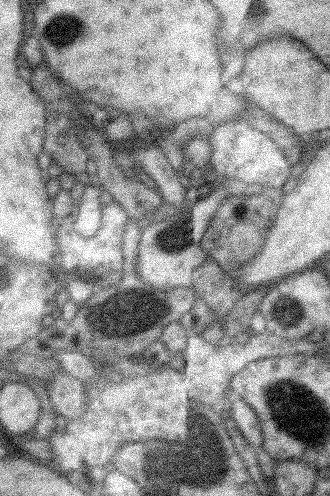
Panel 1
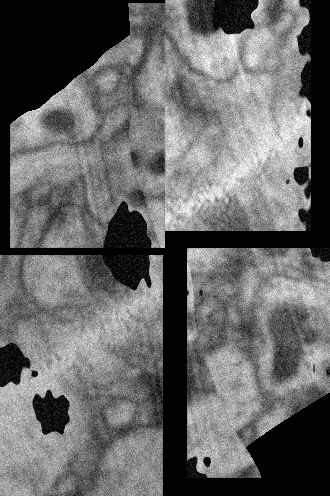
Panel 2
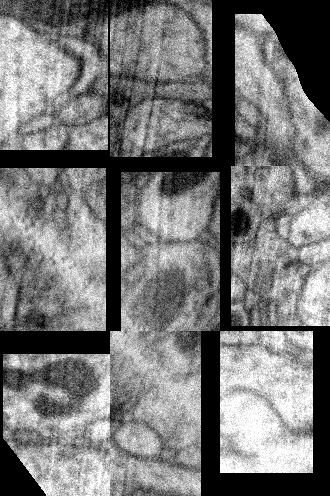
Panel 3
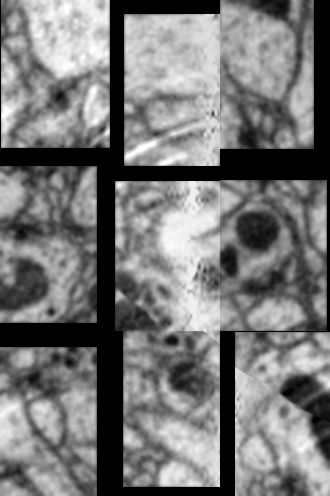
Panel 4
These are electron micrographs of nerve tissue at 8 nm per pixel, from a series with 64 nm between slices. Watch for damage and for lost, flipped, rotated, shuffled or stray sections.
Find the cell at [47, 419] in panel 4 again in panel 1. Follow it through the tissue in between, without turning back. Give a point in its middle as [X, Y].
[17, 407]

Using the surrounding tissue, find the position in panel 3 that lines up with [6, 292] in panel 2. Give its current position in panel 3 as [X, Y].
[132, 88]

